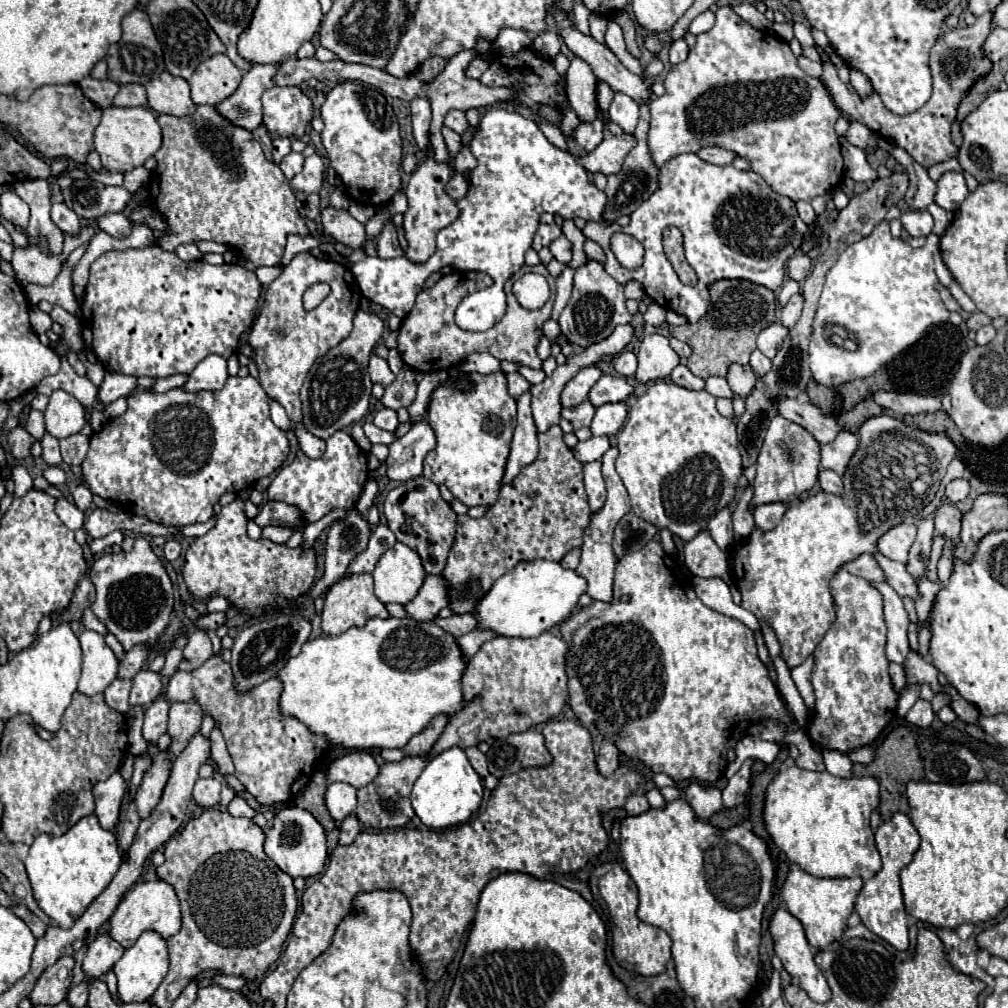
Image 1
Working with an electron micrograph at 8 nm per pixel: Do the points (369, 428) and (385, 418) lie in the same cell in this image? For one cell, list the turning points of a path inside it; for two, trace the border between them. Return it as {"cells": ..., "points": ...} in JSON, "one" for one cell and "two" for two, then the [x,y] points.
{"cells":"two","points":[[371,420],[374,422],[374,425],[376,425],[376,427],[379,427],[380,429],[385,429],[386,431],[390,431],[390,433],[396,433]]}

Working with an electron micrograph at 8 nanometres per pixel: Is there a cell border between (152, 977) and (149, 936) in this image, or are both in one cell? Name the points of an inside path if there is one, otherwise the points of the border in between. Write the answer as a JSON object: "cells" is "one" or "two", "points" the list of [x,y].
{"cells":"one","points":[[148,957]]}

